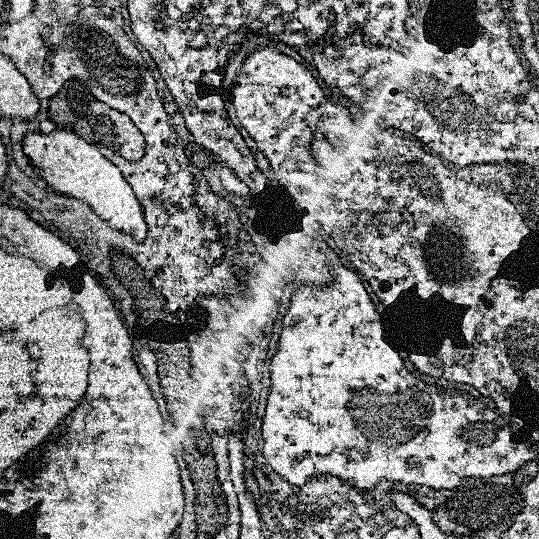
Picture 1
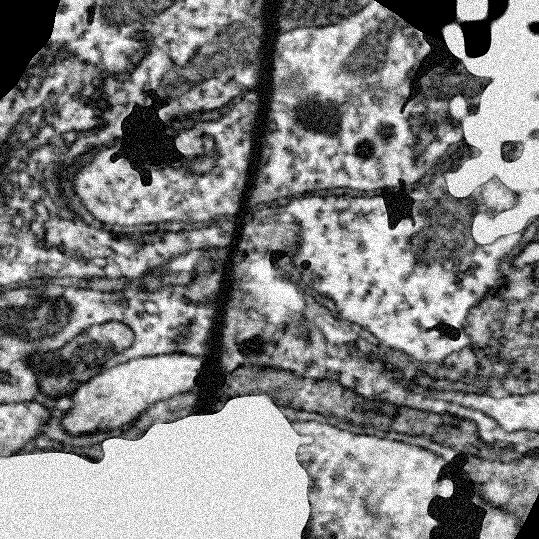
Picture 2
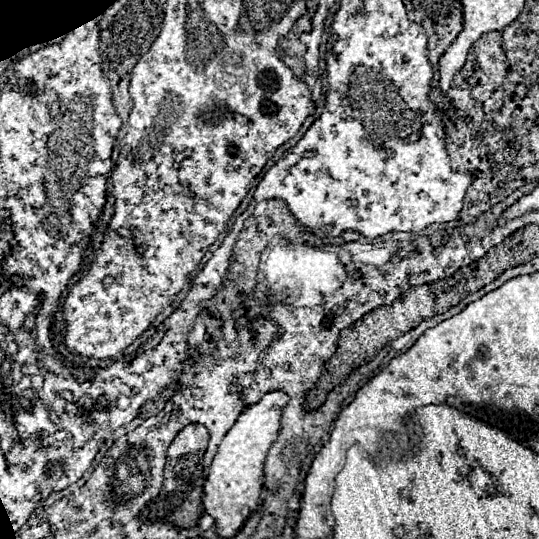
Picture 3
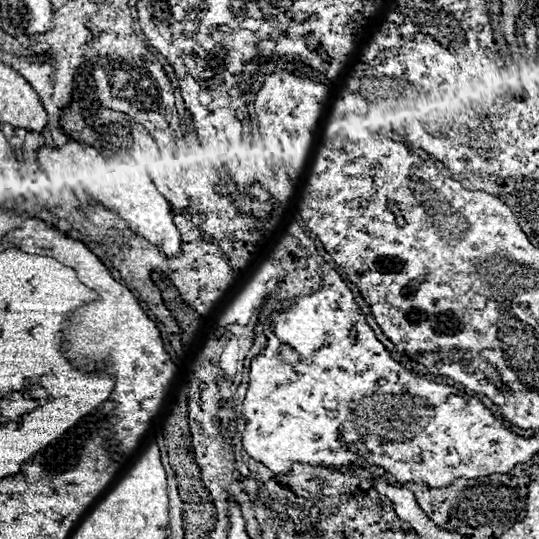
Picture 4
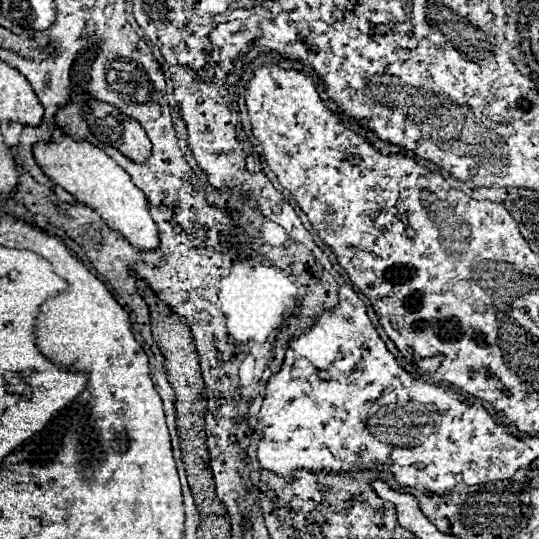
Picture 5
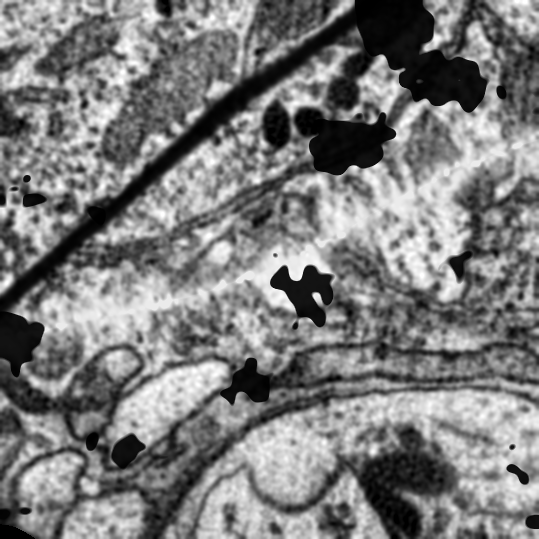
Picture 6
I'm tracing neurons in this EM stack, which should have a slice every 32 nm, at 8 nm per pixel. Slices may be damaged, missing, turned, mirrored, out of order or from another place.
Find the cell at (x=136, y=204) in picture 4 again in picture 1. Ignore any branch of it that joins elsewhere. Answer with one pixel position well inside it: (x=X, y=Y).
(x=71, y=166)

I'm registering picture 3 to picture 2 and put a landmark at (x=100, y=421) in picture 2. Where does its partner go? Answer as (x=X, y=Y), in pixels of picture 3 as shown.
(x=239, y=512)

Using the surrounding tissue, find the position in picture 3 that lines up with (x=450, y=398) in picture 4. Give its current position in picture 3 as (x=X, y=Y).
(x=336, y=53)

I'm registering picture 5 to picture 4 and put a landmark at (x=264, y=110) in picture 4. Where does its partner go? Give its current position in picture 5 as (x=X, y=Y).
(x=252, y=98)

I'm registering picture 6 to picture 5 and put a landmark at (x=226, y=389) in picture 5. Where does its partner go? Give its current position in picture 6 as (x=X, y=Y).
(x=376, y=322)

